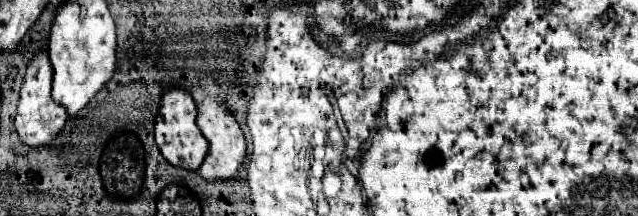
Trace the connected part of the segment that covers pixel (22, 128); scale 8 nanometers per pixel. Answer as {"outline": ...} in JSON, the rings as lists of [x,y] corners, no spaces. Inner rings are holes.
{"outline":[[[42,52],[34,56],[34,60],[26,70],[26,78],[20,90],[18,114],[16,114],[16,132],[20,140],[30,148],[48,148],[50,144],[54,144],[54,140],[62,134],[64,124],[68,120],[66,110],[60,104],[54,104],[50,96],[50,88],[52,88],[52,64],[48,60],[48,54]]]}

